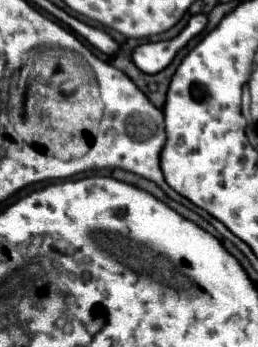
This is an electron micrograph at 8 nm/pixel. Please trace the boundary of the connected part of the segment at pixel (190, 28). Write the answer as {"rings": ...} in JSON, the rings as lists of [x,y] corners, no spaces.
{"rings":[[[192,16],[186,28],[176,38],[166,40],[166,42],[148,42],[148,44],[138,46],[132,52],[132,62],[146,74],[158,74],[174,60],[176,52],[184,48],[204,28],[206,28],[206,16]]]}

